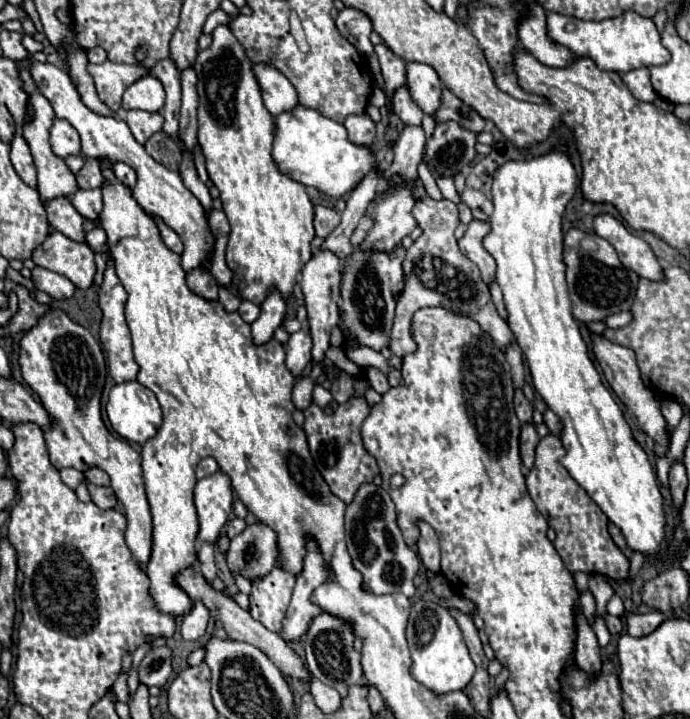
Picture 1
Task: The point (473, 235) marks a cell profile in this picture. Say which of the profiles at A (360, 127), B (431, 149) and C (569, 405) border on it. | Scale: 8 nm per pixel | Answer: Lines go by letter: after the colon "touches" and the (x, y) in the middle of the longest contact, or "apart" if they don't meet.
A: apart
B: apart
C: touches (487, 250)

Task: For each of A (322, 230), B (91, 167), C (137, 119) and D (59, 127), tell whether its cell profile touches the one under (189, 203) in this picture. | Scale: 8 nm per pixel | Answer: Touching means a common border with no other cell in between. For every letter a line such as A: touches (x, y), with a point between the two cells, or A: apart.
A: apart
B: touches (93, 157)
C: touches (132, 134)
D: touches (75, 129)

